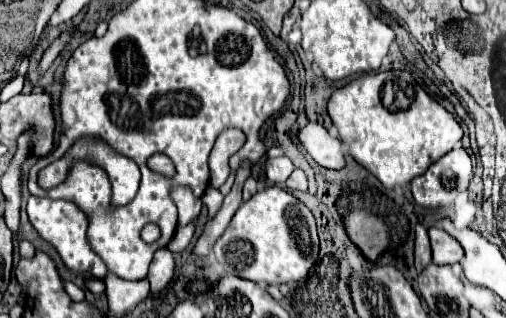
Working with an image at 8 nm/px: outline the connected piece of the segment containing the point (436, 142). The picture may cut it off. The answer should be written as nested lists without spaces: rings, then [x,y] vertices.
[[[394,72],[362,74],[354,78],[332,92],[328,114],[338,126],[350,156],[360,166],[368,168],[386,188],[394,188],[424,174],[430,164],[450,152],[462,140],[462,128],[456,118],[420,86],[412,88],[412,102],[408,108],[390,112],[382,102],[382,90],[388,80],[394,80]]]

